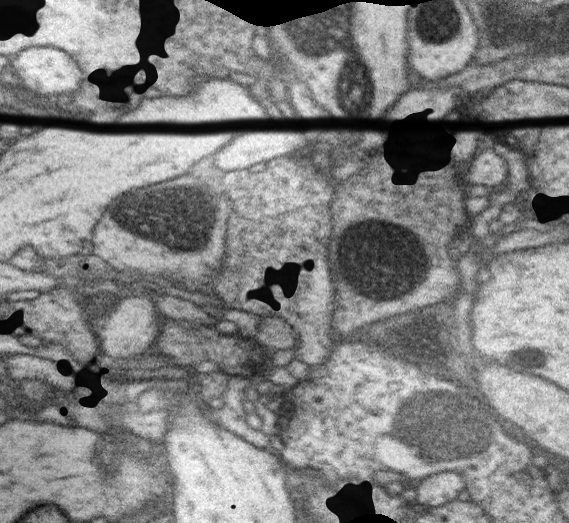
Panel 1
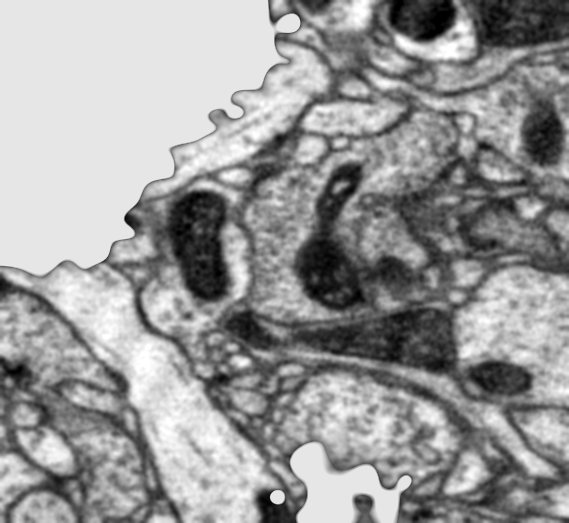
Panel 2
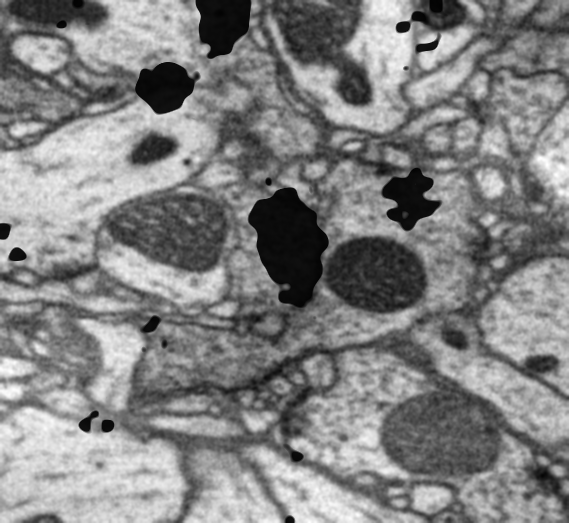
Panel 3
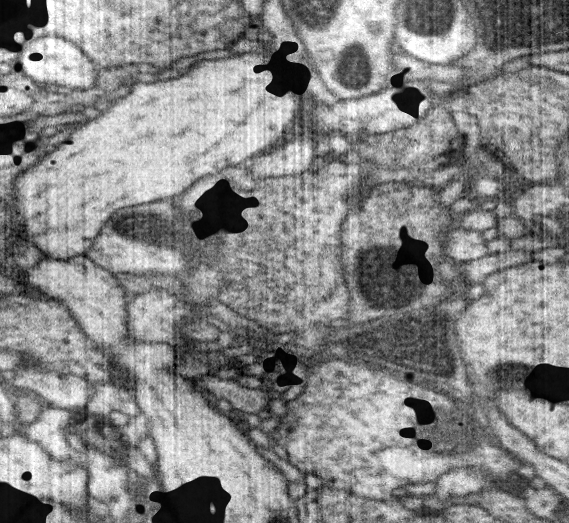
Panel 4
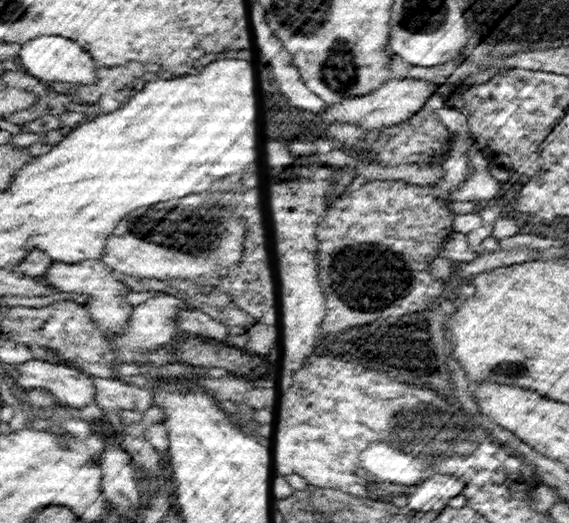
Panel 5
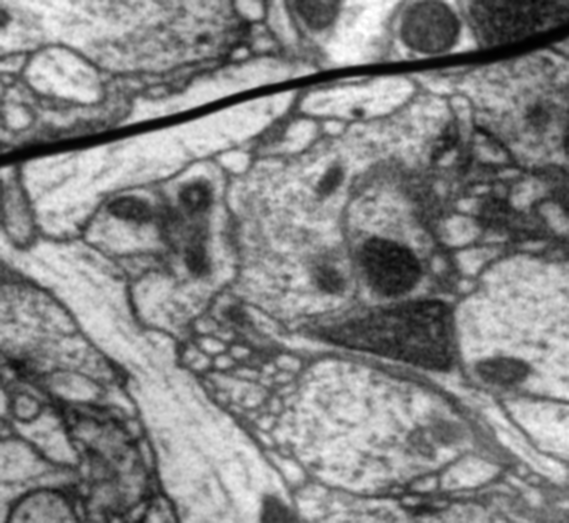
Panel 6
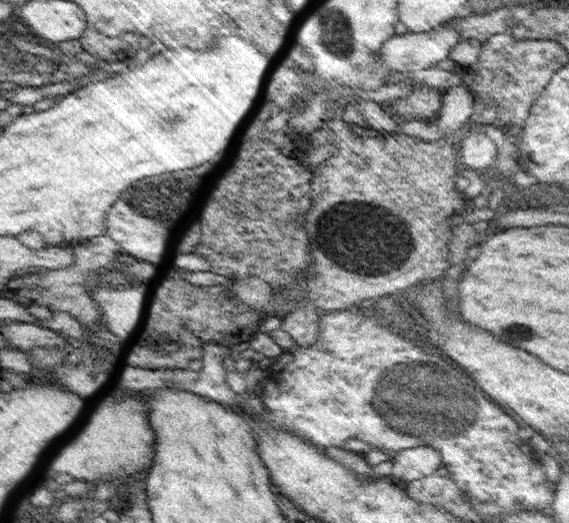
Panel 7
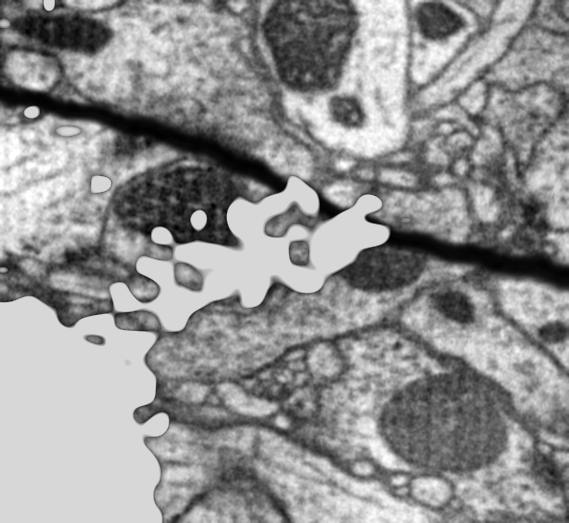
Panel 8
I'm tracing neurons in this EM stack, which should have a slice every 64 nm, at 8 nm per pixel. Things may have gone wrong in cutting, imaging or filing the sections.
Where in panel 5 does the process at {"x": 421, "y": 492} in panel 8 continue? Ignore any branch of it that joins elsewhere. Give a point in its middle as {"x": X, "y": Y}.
{"x": 432, "y": 494}

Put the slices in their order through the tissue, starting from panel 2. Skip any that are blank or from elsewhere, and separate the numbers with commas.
2, 6, 4, 5, 1, 7, 3, 8

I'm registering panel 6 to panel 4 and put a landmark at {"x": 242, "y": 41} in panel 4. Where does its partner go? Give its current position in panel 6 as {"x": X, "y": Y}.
{"x": 245, "y": 50}

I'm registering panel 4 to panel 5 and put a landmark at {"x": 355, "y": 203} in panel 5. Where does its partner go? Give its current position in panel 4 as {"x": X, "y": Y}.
{"x": 369, "y": 202}

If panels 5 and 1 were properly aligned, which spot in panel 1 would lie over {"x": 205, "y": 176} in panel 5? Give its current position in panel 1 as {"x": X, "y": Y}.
{"x": 185, "y": 160}

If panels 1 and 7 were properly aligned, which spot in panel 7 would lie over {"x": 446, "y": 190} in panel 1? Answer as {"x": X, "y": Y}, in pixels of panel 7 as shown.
{"x": 435, "y": 173}

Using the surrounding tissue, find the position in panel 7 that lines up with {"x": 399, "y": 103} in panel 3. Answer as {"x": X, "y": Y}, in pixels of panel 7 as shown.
{"x": 383, "y": 62}

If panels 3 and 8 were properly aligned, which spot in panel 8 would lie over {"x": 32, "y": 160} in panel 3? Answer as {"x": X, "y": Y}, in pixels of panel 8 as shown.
{"x": 38, "y": 138}

